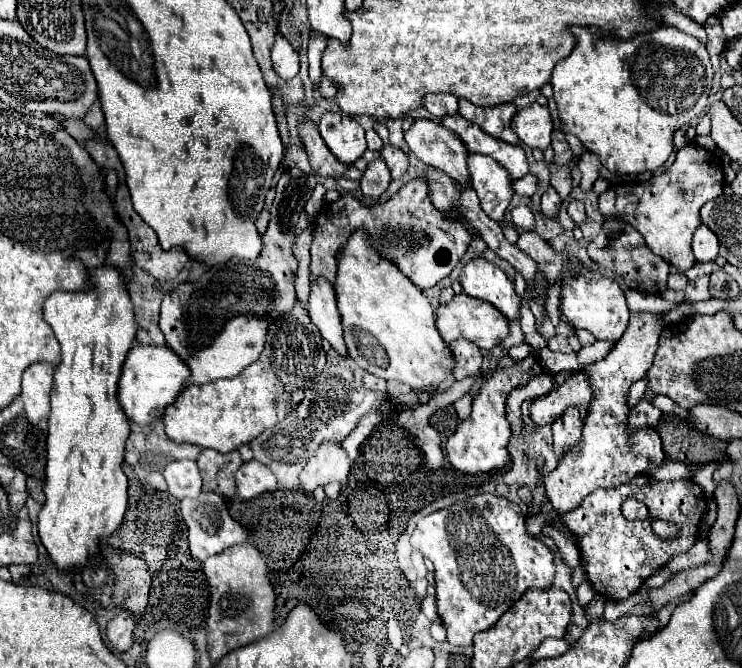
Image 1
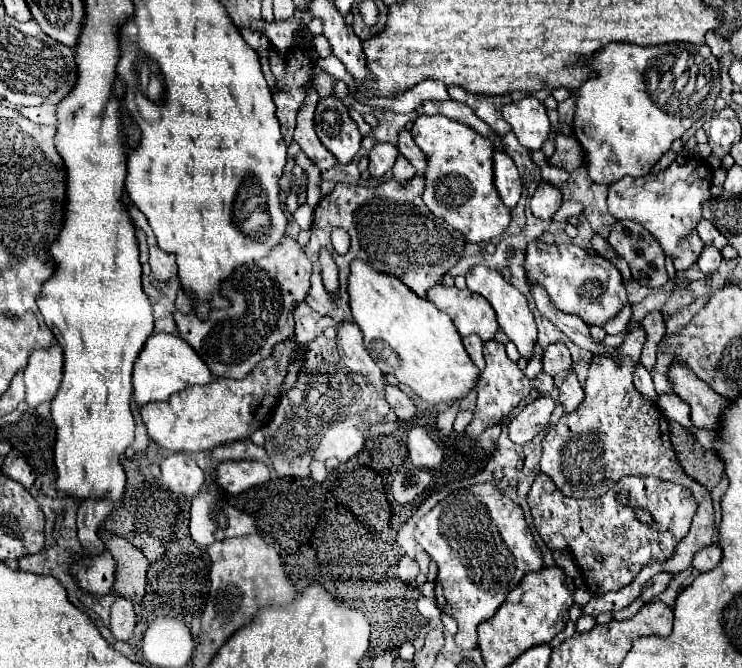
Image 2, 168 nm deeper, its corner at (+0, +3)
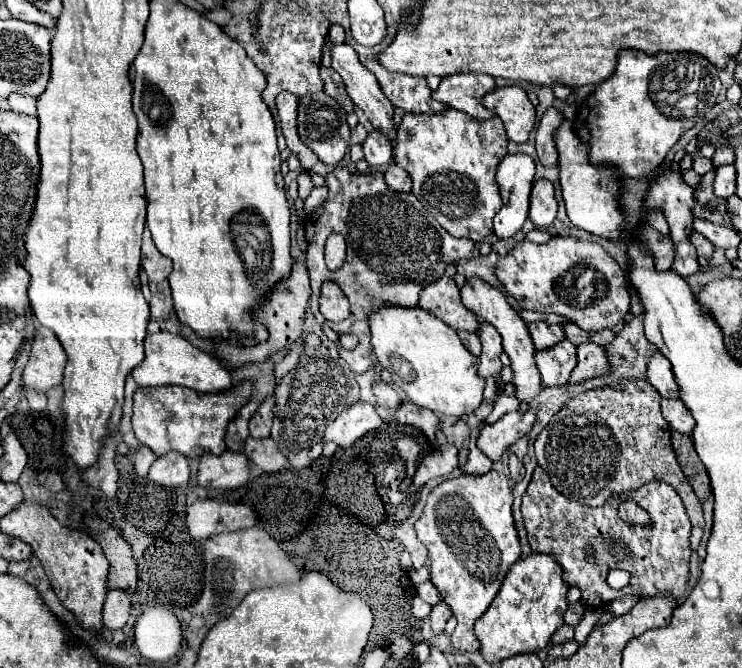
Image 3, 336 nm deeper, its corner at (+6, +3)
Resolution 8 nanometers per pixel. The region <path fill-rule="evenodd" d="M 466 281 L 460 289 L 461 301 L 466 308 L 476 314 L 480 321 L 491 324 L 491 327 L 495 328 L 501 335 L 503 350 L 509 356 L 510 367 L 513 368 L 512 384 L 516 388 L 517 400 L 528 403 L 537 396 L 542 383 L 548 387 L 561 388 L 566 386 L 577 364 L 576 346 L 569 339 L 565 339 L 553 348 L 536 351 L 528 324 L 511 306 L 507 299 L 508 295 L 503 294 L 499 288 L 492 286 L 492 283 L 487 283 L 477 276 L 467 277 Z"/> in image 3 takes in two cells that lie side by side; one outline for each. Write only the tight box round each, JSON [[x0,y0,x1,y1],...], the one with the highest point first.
[[460,276,542,403],[535,339,577,387]]

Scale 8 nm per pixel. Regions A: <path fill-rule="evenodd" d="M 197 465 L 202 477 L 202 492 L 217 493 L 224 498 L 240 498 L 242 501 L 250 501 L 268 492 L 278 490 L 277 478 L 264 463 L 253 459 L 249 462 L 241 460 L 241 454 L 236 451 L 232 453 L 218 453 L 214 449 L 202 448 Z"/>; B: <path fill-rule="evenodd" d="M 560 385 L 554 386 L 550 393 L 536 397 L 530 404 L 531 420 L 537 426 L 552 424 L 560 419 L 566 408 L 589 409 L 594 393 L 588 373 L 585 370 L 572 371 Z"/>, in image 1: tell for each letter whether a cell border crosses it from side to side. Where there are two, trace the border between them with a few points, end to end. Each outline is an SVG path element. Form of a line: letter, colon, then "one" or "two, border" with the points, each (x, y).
A: two, border (243, 461), (234, 472), (236, 496)
B: one

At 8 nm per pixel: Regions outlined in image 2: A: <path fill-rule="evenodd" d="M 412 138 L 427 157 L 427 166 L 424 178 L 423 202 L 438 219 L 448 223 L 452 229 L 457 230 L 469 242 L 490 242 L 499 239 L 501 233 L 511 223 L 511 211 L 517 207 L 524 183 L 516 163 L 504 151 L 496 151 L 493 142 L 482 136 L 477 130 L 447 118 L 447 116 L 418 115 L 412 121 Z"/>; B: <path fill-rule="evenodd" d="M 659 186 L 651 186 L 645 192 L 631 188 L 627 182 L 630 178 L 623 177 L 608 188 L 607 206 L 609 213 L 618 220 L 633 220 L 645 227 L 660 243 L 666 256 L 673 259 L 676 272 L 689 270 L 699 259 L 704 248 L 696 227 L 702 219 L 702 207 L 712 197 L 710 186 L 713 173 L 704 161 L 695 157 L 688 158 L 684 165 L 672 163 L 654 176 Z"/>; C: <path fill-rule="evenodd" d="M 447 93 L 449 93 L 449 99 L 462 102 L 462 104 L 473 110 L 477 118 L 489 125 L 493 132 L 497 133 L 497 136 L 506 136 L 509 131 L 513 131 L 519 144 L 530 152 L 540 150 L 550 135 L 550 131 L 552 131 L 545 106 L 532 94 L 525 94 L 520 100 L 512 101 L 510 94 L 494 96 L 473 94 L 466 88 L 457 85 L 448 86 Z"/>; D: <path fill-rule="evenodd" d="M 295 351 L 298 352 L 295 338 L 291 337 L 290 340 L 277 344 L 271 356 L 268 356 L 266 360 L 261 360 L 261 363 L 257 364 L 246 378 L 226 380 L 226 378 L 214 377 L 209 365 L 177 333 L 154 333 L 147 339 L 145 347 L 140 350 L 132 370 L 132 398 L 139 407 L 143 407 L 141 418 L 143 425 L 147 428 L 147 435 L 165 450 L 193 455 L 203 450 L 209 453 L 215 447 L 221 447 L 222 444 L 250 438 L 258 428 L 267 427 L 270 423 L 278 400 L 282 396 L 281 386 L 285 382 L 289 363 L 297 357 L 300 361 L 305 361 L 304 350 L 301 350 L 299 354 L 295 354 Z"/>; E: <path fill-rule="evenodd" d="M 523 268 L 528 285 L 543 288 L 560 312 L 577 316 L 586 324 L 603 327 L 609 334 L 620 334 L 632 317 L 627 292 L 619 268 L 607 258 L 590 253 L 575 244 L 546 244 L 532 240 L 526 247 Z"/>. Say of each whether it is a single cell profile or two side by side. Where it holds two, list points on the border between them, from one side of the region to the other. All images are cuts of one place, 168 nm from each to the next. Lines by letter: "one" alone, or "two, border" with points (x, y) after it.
A: two, border (495, 150), (492, 156), (493, 185), (501, 201), (510, 211)
B: one
C: two, border (511, 101), (500, 110), (500, 113), (512, 130)
D: two, border (214, 378), (204, 384), (186, 385), (166, 399), (148, 401), (141, 406)
E: two, border (628, 305), (625, 305), (601, 326)

